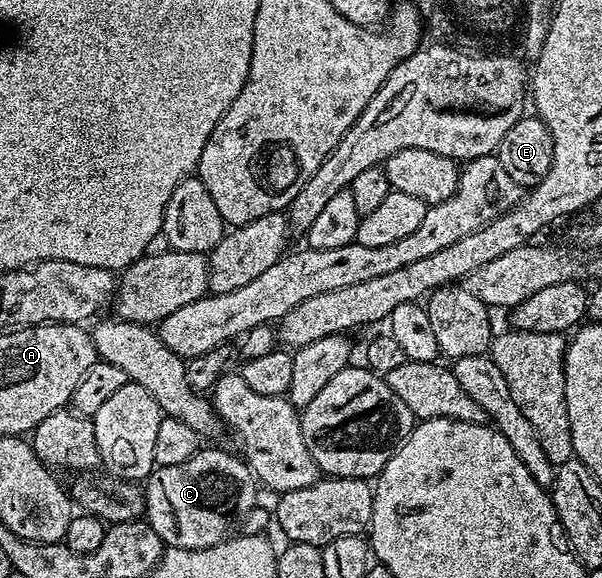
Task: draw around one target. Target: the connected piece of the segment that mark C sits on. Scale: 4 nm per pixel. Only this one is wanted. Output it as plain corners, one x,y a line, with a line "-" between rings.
201,448
183,464
156,466
143,483
142,489
146,521
154,528
154,532
158,532
158,536
168,548
177,546
183,550
201,550
204,546
223,542
233,533
232,509
235,506
242,506
241,508
247,511
258,505
258,498
256,498
258,483
249,470
248,463
243,457
234,458
222,450

